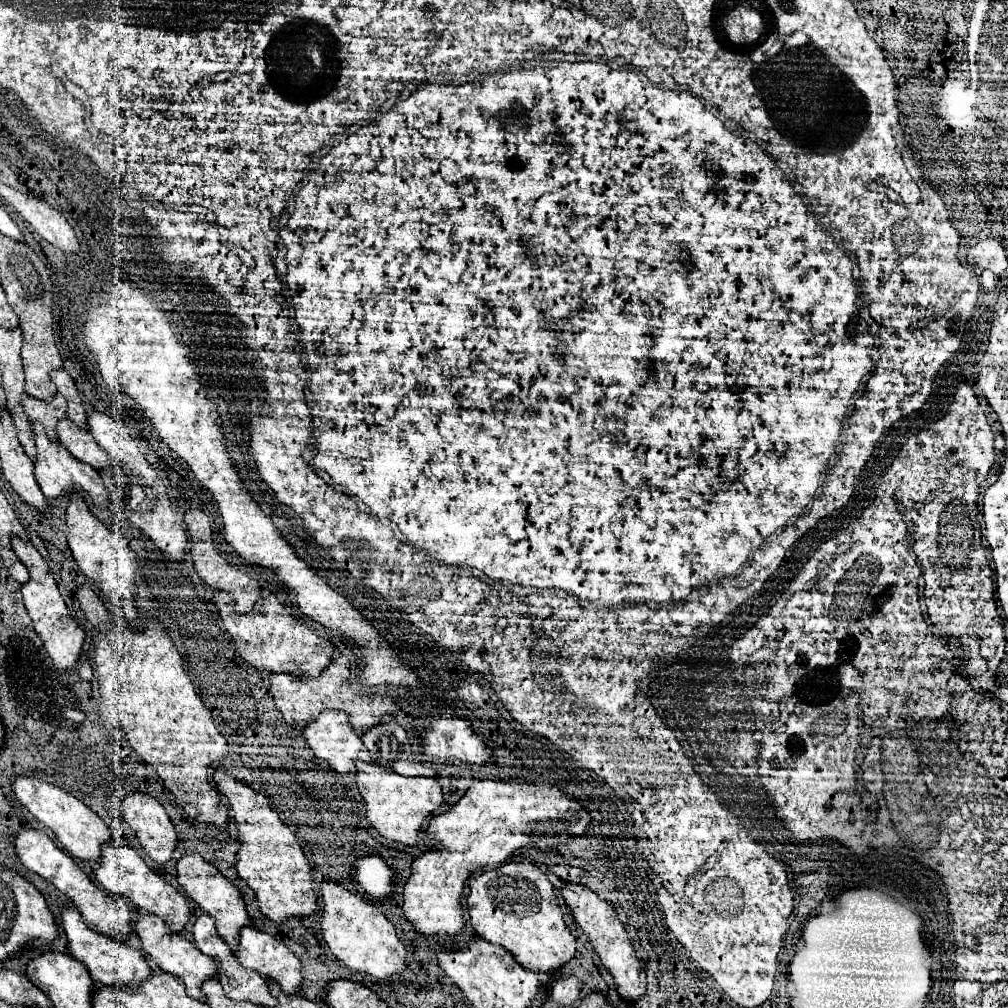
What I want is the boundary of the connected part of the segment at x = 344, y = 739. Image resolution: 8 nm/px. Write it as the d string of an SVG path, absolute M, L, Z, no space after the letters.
M322 710L320 716L304 728L304 738L314 756L318 756L318 760L322 760L324 764L330 764L330 768L334 768L334 774L338 776L354 776L354 760L371 762L370 754L360 740L360 734L350 728L348 716L340 710Z

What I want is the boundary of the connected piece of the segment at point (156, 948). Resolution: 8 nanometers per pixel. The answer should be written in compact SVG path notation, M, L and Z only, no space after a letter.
M142 916L138 922L136 922L136 934L142 942L142 948L148 952L148 956L168 974L172 976L178 976L184 986L186 986L186 994L200 1000L200 1002L206 1002L206 996L202 994L202 984L208 980L208 978L218 978L218 968L214 964L214 960L210 960L206 954L202 954L190 940L186 940L182 934L174 934L158 916Z

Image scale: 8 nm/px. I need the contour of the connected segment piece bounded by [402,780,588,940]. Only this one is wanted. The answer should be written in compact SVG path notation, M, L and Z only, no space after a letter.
M480 780L472 784L472 788L454 804L448 812L434 816L430 824L426 826L426 840L428 844L462 844L462 848L450 850L426 850L420 854L411 865L411 874L403 889L403 911L406 918L414 924L414 928L432 938L432 940L448 940L456 936L464 928L464 912L460 906L460 896L464 890L464 882L468 874L482 866L490 864L502 864L512 858L512 854L518 848L540 848L546 850L554 844L560 844L568 840L570 836L564 834L566 828L572 828L574 834L582 834L588 826L588 814L574 798L562 794L558 788L548 786L534 786L534 784L522 784L516 780L510 782L496 782L496 780Z

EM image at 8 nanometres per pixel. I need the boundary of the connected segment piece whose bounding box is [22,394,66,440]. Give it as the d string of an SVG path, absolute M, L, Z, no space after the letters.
M24 394L22 406L24 406L24 412L30 420L44 426L46 436L50 436L50 440L58 440L58 436L54 434L54 424L58 420L66 418L66 400L62 400L62 396L56 394L52 400L44 402L44 400L36 400L36 398Z

